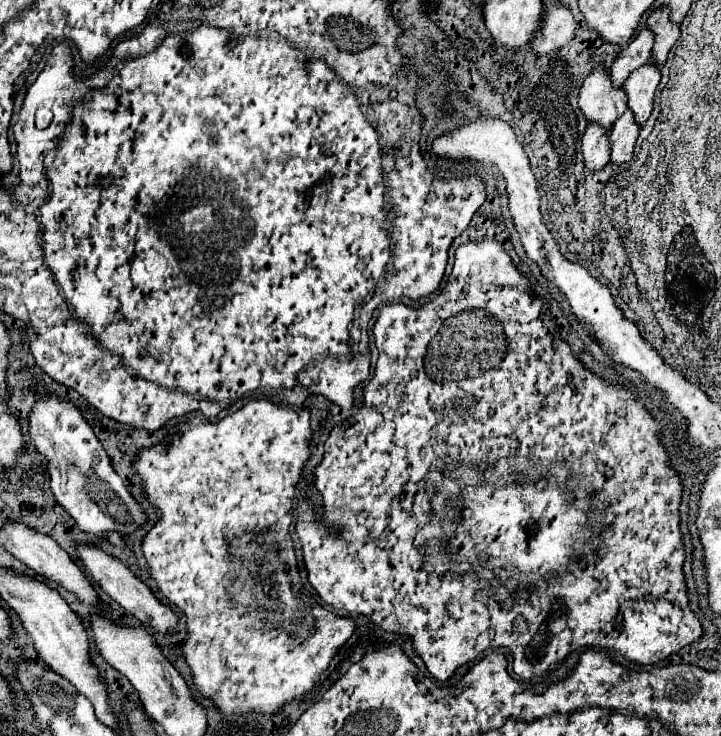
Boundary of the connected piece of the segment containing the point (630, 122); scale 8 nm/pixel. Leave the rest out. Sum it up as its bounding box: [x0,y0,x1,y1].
[609,111,639,165]

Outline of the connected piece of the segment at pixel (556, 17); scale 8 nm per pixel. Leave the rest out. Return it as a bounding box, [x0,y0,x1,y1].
[531,5,575,55]

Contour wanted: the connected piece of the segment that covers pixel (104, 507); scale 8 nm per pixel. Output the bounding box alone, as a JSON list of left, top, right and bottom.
[27,393,147,537]

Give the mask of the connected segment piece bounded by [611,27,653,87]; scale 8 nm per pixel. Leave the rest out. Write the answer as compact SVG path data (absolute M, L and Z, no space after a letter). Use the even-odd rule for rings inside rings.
M641 29L635 39L629 41L629 45L619 53L615 63L611 65L611 81L613 85L621 87L623 81L631 75L633 69L645 65L651 57L653 49L653 33L649 29Z

